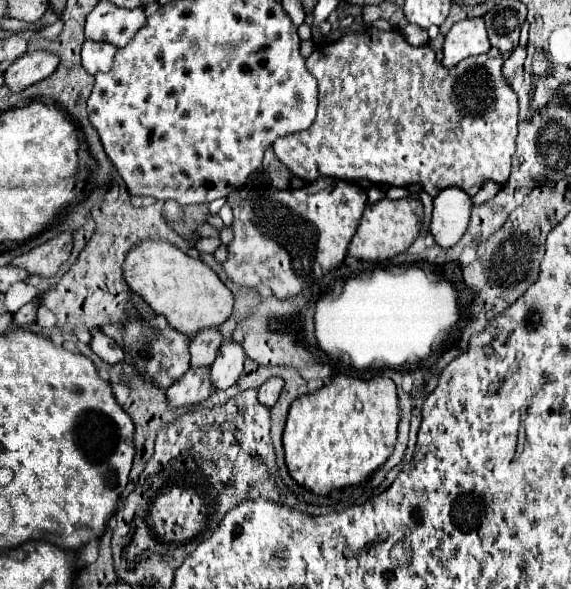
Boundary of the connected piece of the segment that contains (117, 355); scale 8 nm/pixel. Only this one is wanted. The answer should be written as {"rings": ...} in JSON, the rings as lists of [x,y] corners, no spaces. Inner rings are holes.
{"rings":[[[93,331],[91,349],[93,349],[93,353],[97,353],[107,363],[119,363],[119,361],[123,361],[123,349],[113,339],[109,339],[107,335],[103,335],[101,331]]]}

